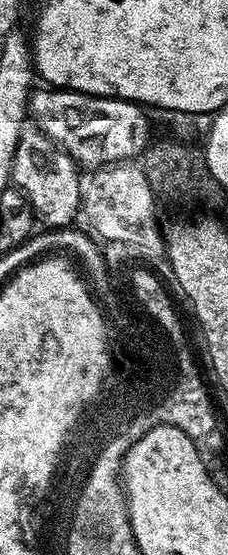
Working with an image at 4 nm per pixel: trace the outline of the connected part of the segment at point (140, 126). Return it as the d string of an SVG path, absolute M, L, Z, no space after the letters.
M35 89L31 92L30 118L35 118L34 126L60 144L80 168L98 169L109 167L111 163L138 160L152 142L151 123L146 115L148 112L138 103L130 103L128 99L86 95L80 91L43 90L47 91Z

